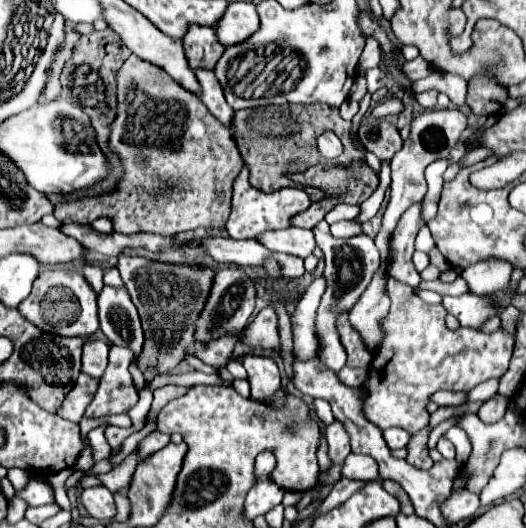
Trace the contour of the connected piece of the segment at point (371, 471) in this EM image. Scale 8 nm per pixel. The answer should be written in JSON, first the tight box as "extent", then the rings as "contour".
{"extent":[342,453,378,481],"contour":[[[350,453],[348,459],[344,461],[342,475],[344,475],[346,479],[352,479],[352,481],[376,479],[376,477],[378,477],[378,463],[376,463],[372,457],[368,457],[368,455]]]}

